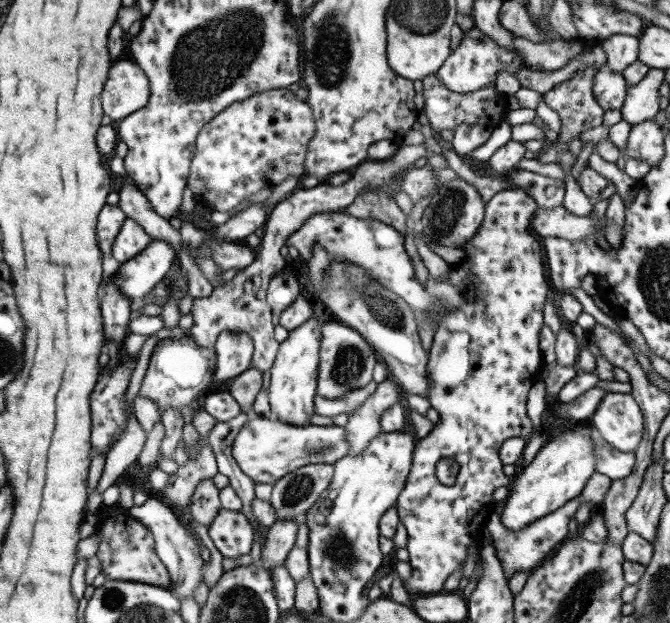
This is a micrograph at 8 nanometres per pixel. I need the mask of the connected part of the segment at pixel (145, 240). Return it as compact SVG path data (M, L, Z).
M124 217L112 244L114 261L121 264L133 258L149 244L150 239L150 236L135 220Z

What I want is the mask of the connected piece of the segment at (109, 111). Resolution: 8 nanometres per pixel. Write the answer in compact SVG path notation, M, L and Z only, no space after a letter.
M116 60L107 71L100 105L102 113L114 124L143 108L149 98L149 79L130 60Z

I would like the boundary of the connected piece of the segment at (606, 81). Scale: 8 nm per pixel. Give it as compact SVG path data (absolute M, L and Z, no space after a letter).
M607 67L597 70L593 77L591 92L595 102L605 110L620 110L629 85L621 74Z

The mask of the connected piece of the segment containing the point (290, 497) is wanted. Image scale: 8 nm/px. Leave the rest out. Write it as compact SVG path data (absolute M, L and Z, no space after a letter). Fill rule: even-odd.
M307 464L277 480L269 500L275 512L274 522L304 518L306 511L329 485L333 469L331 464Z

